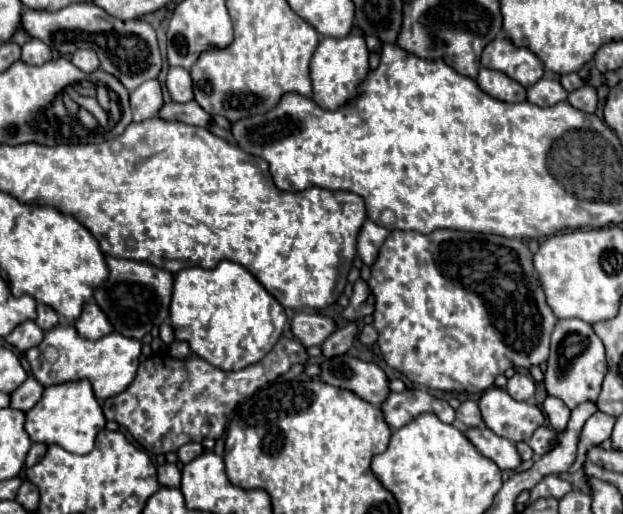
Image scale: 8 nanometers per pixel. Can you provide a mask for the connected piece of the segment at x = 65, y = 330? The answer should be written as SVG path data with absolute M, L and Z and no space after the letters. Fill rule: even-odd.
M56 326L52 330L48 330L44 334L42 344L30 348L26 352L26 358L30 362L32 374L34 378L42 384L42 386L52 386L52 384L62 384L62 382L70 382L70 380L80 380L80 378L88 378L94 394L102 400L116 396L120 392L124 392L130 382L136 376L138 370L138 358L140 358L140 342L138 340L130 340L124 338L118 332L110 332L106 336L102 336L100 340L84 340L76 334L74 326ZM54 348L58 352L56 360L48 360L46 358L46 350Z

